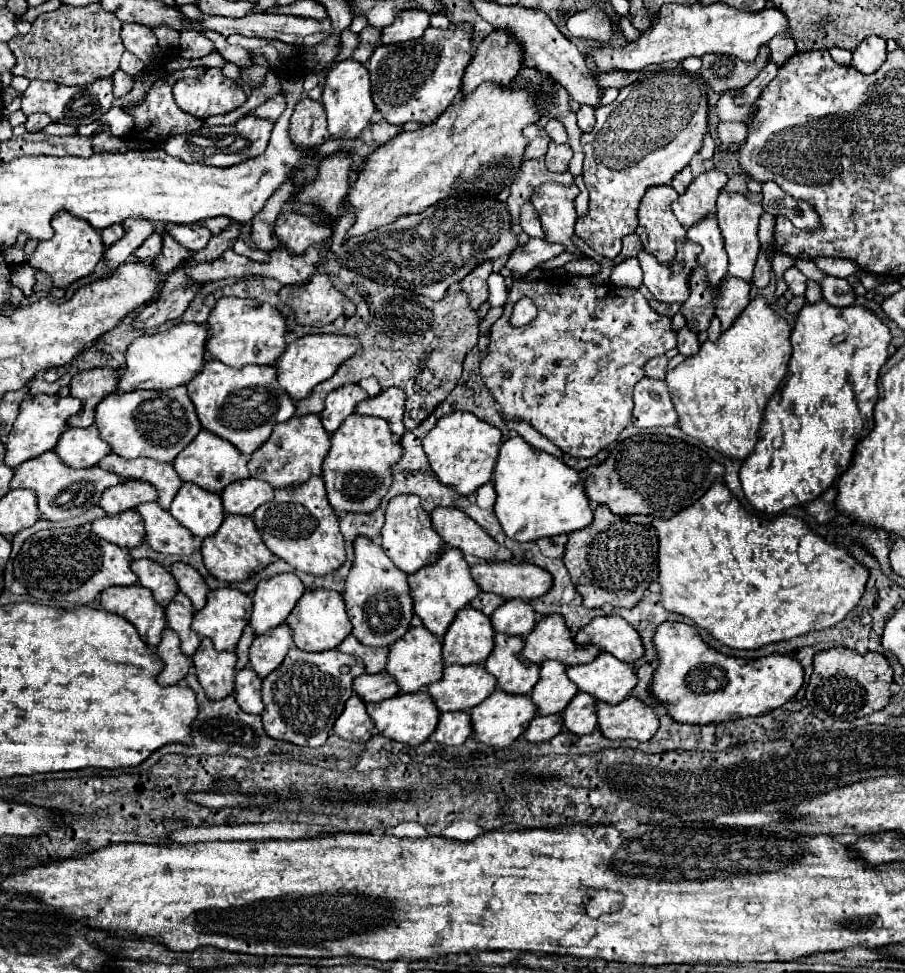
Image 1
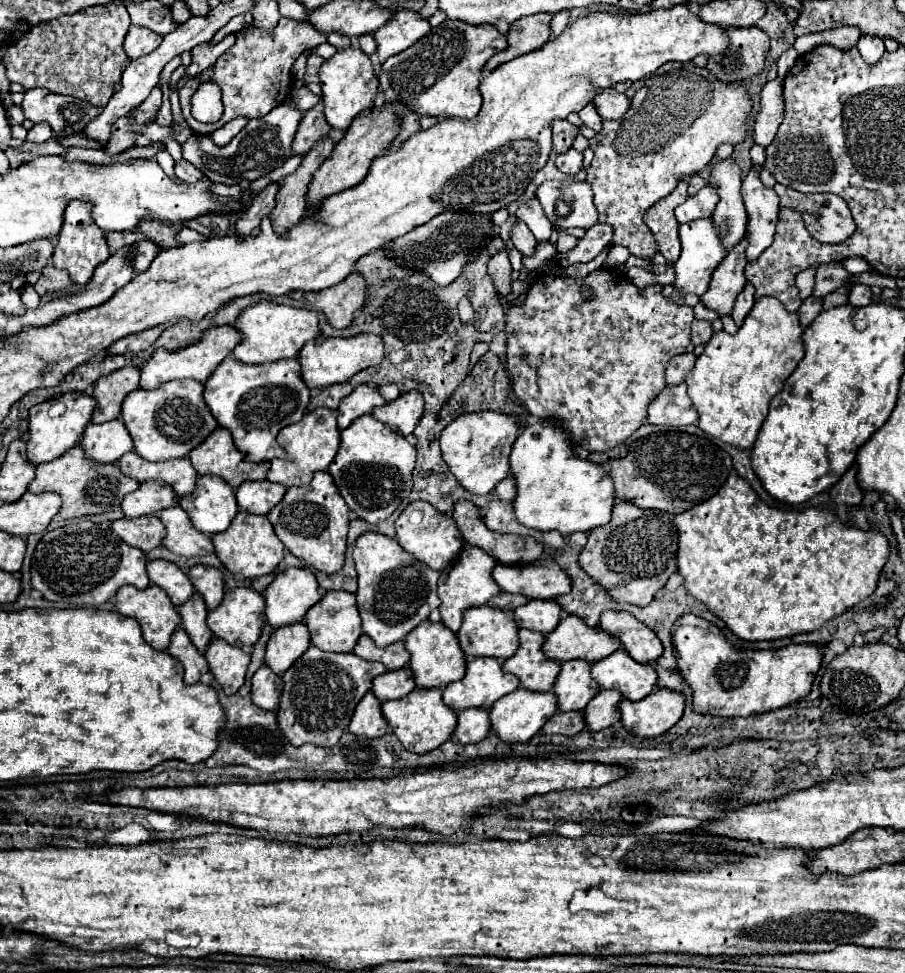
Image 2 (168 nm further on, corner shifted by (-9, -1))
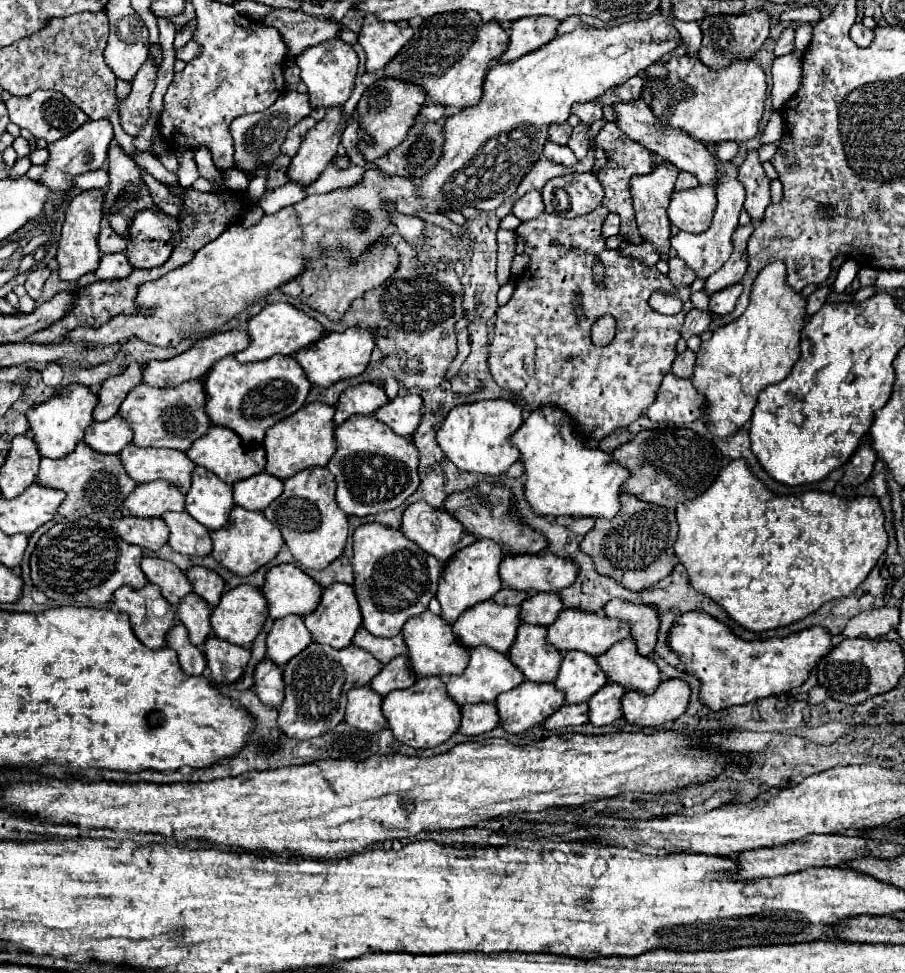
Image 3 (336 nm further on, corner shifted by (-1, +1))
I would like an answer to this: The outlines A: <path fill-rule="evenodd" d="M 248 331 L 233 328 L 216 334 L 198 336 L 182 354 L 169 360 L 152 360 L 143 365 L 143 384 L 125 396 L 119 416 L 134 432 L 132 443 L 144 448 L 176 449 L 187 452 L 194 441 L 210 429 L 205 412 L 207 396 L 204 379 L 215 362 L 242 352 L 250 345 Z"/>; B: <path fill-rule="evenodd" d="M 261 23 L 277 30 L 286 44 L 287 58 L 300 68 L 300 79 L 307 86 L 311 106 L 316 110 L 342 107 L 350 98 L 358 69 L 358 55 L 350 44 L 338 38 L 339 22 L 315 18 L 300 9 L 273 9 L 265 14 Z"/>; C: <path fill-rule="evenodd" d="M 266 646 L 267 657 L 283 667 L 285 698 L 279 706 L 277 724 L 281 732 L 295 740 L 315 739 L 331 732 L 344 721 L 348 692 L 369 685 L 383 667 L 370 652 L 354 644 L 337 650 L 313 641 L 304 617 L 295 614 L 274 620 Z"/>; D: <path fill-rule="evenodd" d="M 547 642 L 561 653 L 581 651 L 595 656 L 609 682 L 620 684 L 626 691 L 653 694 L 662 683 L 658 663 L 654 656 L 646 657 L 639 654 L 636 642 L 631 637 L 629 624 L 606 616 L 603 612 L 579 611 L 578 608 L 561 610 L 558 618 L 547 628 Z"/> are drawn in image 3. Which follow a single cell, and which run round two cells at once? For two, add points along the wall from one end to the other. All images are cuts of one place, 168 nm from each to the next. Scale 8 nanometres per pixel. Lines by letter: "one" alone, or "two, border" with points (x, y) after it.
A: two, border (203, 380), (200, 378), (188, 379), (174, 387), (156, 387), (143, 384)
B: two, border (336, 37), (325, 39), (307, 47), (292, 58)
C: two, border (312, 640), (298, 653), (284, 667)
D: two, border (630, 637), (614, 643), (596, 658)

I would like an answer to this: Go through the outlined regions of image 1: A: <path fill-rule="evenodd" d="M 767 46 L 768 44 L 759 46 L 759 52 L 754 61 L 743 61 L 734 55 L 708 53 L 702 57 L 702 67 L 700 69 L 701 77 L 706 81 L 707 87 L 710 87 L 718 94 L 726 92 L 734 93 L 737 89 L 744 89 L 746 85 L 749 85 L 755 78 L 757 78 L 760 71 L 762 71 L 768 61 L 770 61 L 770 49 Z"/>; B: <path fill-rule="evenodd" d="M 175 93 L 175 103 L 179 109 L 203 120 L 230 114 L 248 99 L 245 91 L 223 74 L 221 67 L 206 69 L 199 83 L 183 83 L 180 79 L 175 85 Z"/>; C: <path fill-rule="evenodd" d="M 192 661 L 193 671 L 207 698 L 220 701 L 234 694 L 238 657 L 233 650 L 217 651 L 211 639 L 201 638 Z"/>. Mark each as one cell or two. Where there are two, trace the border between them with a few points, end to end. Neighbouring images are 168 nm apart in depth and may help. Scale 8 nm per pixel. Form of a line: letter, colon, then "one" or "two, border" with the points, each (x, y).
A: one
B: one
C: one

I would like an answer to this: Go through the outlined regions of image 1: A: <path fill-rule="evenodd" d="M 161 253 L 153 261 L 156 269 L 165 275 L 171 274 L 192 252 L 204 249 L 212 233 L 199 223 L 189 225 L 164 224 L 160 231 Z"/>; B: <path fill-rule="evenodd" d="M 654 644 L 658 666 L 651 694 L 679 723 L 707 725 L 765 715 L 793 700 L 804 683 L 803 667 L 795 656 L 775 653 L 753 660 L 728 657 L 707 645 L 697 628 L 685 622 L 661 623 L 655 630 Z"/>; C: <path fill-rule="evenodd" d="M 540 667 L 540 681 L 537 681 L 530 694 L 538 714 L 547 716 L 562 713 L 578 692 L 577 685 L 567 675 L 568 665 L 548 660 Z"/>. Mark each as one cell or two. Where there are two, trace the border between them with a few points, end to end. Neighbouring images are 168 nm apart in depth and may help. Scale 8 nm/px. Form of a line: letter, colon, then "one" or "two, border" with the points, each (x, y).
A: two, border (163, 228), (168, 235), (192, 251)
B: one
C: one

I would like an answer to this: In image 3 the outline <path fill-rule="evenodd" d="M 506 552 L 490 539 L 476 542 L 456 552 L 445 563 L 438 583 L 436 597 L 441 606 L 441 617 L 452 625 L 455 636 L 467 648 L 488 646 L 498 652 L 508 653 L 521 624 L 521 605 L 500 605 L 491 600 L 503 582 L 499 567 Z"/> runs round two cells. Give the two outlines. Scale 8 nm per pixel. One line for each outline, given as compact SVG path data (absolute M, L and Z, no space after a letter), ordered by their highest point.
M477 539L476 542L456 552L445 563L438 583L436 597L441 606L441 617L454 625L461 614L479 602L492 599L500 589L503 582L499 576L499 567L506 552L498 543L490 539Z
M490 599L464 611L452 625L452 629L459 642L469 649L483 645L504 654L510 651L511 644L514 643L521 624L520 615L521 605L500 605Z

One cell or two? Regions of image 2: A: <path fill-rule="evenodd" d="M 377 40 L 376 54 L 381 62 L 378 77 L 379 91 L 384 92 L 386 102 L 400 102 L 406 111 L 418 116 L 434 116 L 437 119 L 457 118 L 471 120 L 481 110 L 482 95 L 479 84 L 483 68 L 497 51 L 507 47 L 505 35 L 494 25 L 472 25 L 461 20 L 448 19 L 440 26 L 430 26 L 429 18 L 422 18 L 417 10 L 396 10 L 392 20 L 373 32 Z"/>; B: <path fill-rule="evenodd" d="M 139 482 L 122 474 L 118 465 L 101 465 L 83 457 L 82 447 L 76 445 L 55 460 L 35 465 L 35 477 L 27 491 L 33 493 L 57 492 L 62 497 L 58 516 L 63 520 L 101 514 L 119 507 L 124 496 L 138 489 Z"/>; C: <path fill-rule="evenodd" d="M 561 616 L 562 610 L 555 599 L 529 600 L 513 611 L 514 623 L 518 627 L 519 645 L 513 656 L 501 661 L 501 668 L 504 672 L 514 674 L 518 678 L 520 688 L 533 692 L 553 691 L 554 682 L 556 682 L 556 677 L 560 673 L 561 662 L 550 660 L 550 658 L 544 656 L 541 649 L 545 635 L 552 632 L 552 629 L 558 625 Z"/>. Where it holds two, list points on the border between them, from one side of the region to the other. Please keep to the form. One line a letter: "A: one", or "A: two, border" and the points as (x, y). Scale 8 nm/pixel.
A: two, border (432, 28), (406, 49), (390, 55), (381, 63)
B: one
C: two, border (518, 629), (525, 627), (545, 634)

